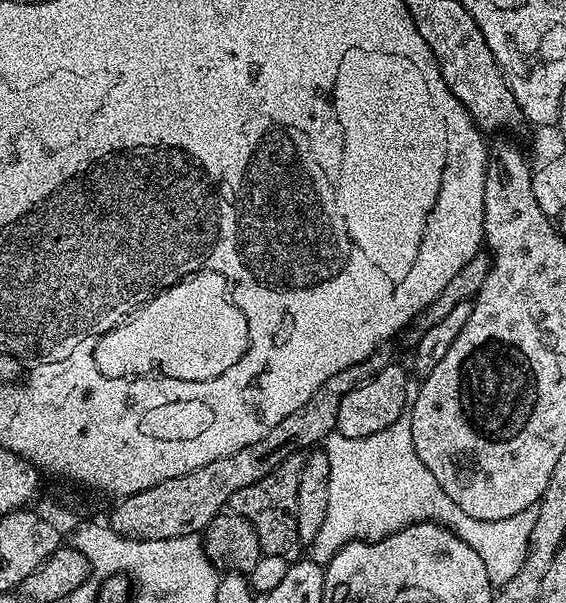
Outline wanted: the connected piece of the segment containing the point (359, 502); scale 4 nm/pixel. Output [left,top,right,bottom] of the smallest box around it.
[310,415,536,586]

